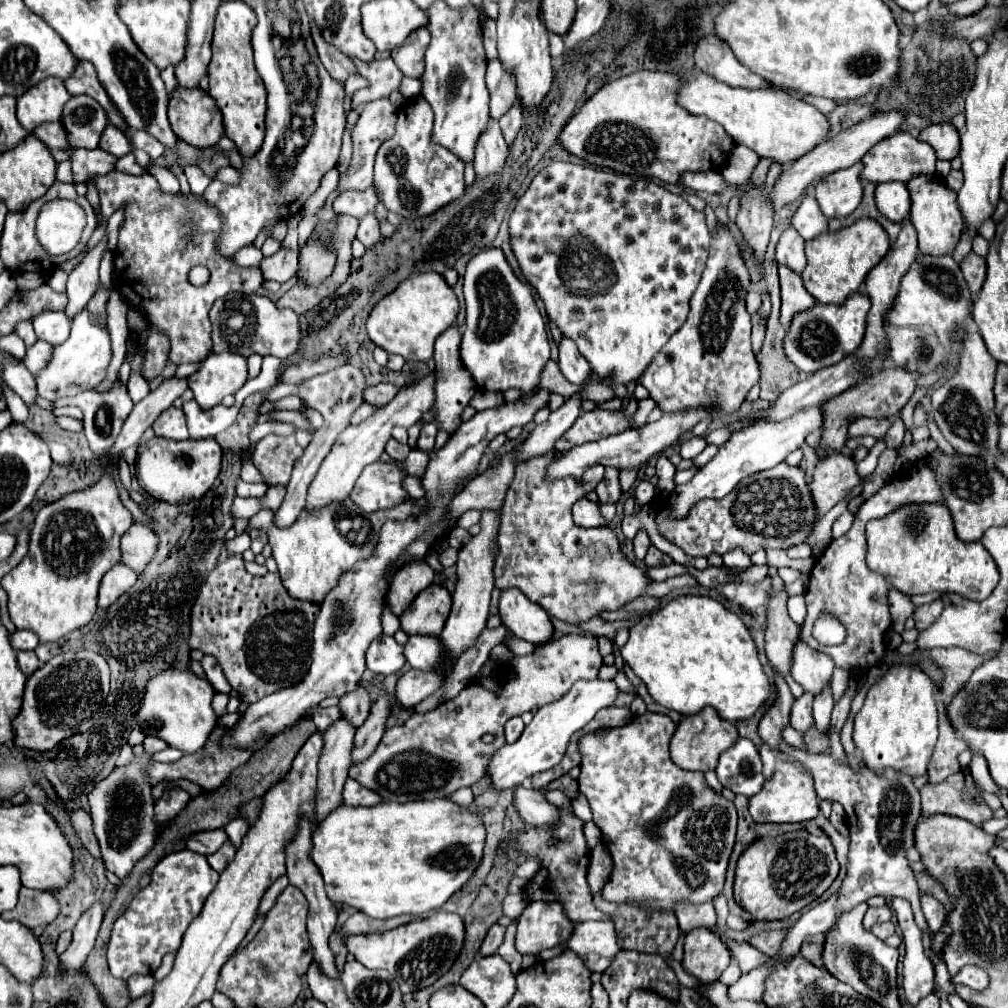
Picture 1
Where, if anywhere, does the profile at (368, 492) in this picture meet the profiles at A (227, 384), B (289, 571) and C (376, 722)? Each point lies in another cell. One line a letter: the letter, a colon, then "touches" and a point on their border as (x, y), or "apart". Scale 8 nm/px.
A: apart
B: touches (375, 511)
C: apart

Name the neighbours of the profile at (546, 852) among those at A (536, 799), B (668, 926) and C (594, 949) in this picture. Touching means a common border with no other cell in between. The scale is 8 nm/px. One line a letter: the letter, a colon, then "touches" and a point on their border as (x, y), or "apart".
A: touches (547, 826)
B: touches (598, 909)
C: touches (592, 920)

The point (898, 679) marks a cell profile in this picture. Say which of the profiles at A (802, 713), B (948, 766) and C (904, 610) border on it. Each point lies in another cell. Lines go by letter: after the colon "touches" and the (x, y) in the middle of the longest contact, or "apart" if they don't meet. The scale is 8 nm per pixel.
A: apart
B: touches (937, 737)
C: apart

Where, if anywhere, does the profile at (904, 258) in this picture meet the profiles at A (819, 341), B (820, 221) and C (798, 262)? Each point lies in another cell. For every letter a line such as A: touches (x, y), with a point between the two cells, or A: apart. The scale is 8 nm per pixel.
A: touches (866, 320)
B: apart
C: apart

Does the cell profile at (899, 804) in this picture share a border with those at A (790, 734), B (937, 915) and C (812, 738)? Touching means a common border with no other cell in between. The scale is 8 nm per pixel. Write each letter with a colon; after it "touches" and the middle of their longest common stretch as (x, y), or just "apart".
A: touches (795, 748)
B: touches (924, 915)
C: touches (819, 753)

